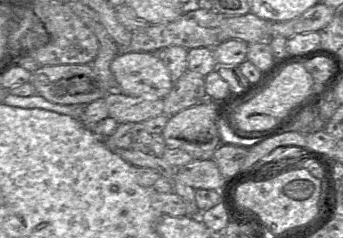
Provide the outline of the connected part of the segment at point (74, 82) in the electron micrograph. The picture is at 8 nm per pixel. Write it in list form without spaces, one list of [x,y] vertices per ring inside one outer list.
[[[92,21],[91,30],[99,41],[99,50],[94,60],[86,64],[41,66],[32,72],[29,80],[29,83],[34,86],[36,94],[57,104],[87,105],[95,100],[105,98],[113,91],[119,91],[115,77],[110,70],[110,64],[121,52],[121,48],[99,23]]]

